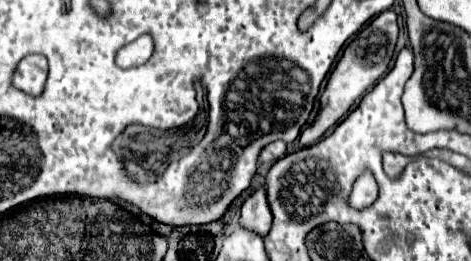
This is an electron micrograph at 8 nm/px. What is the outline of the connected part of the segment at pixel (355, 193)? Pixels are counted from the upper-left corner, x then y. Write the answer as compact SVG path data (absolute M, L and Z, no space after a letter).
M363 174L355 184L349 194L349 206L355 210L363 210L369 204L373 204L377 198L377 182L371 174Z

